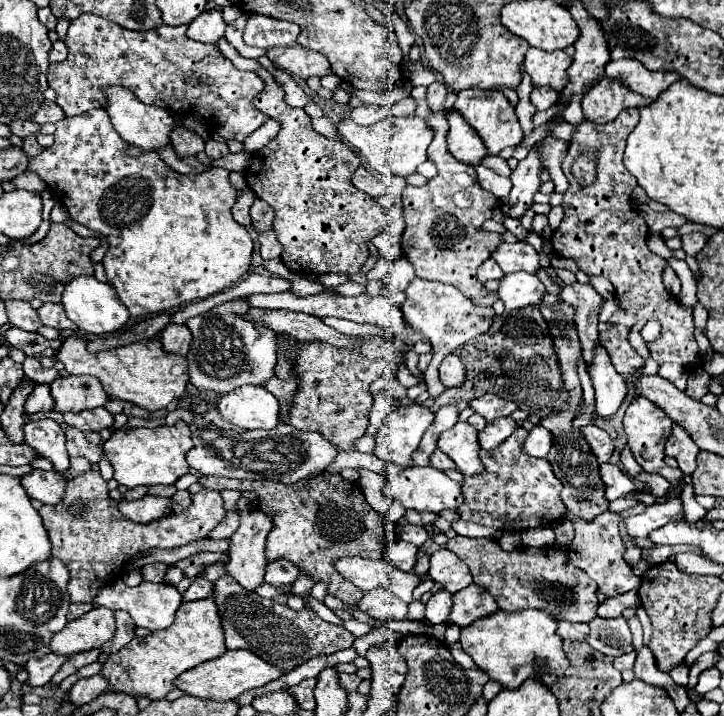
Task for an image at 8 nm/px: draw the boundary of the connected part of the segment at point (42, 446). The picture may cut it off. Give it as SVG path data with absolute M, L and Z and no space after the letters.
M39 419L39 421L27 421L23 425L25 443L37 449L43 457L53 461L55 471L63 473L69 469L69 453L65 449L65 435L59 423L53 419Z

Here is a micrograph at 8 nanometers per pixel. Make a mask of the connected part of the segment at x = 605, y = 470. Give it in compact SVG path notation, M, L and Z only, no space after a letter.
M601 463L599 465L599 475L601 475L601 481L605 483L605 497L609 501L619 499L619 497L635 491L635 485L633 485L631 477L627 473L623 473L613 463Z

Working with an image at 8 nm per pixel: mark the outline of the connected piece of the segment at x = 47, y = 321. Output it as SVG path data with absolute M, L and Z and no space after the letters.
M43 303L43 307L37 309L37 315L43 325L53 327L53 329L75 329L75 325L67 319L65 311L61 305L55 303Z

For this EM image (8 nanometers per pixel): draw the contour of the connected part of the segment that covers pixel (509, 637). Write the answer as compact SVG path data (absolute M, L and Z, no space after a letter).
M499 609L493 615L481 617L463 627L459 641L475 665L505 689L517 689L525 679L537 679L545 681L545 685L553 685L569 663L561 647L561 637L557 637L557 621L543 609L519 609L515 613Z

